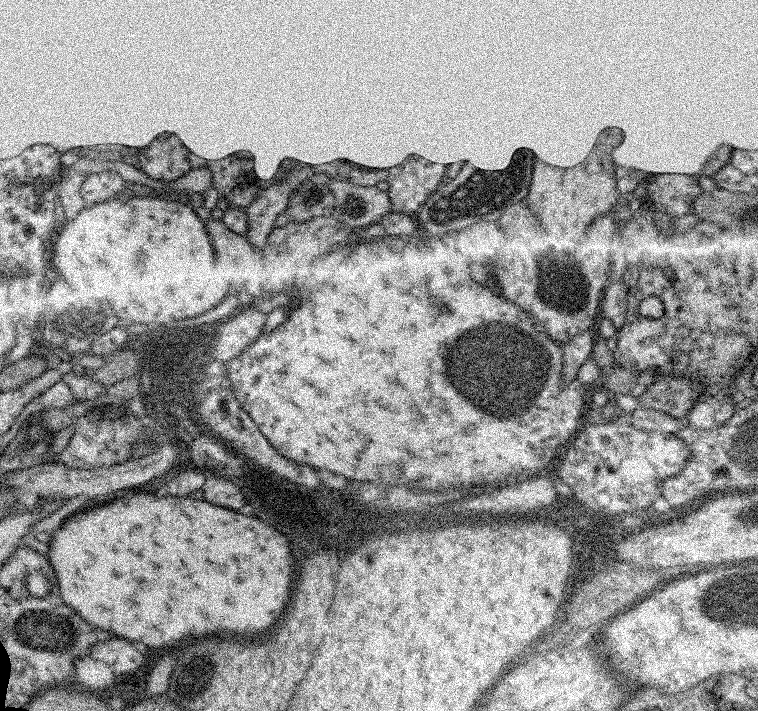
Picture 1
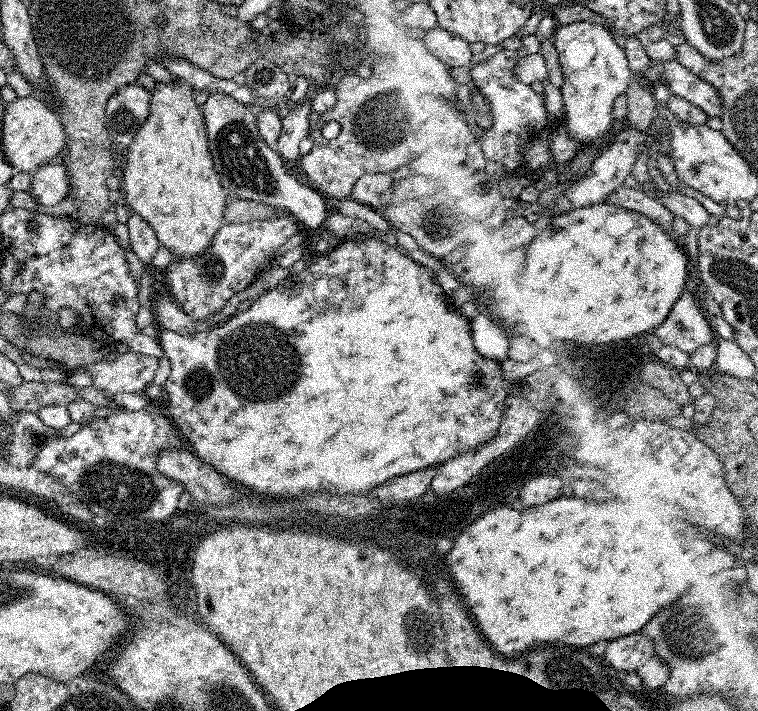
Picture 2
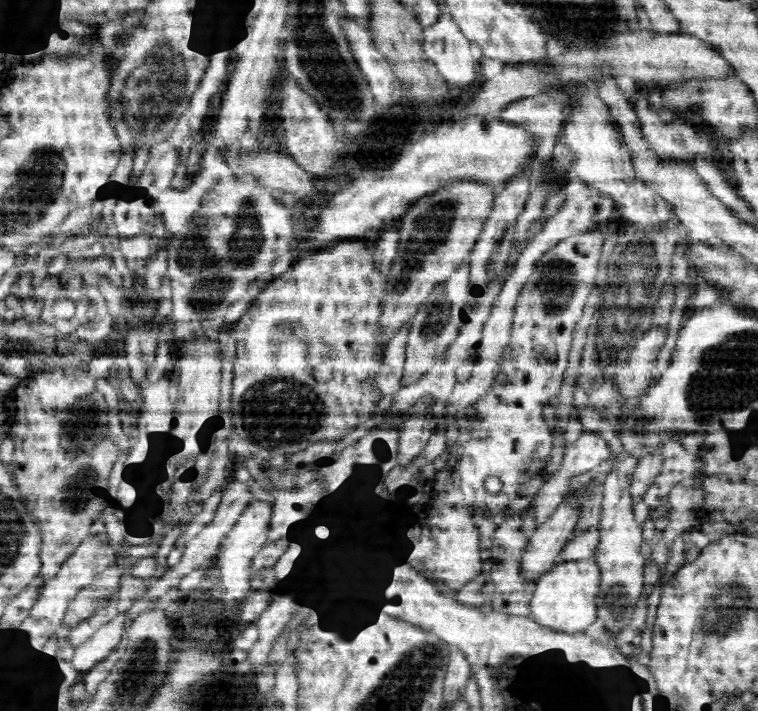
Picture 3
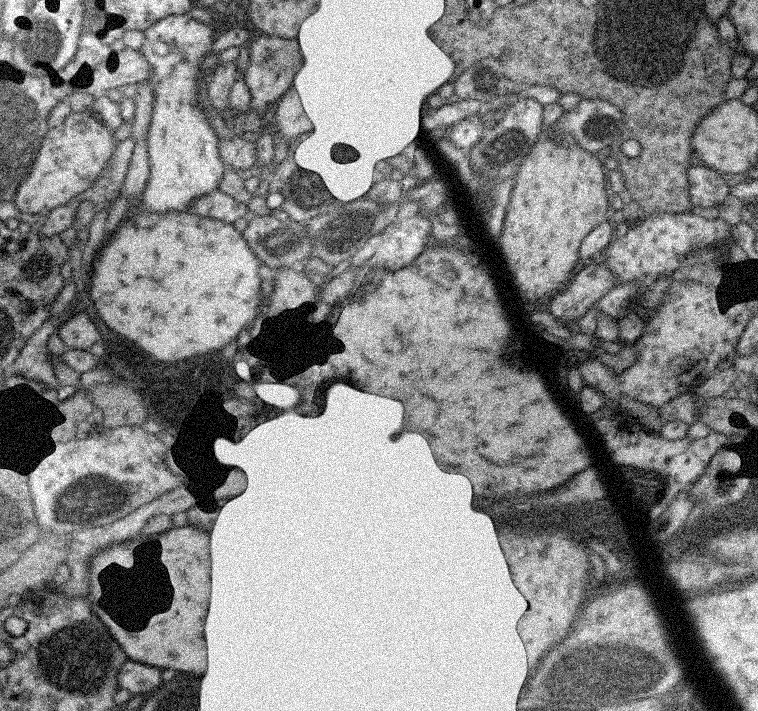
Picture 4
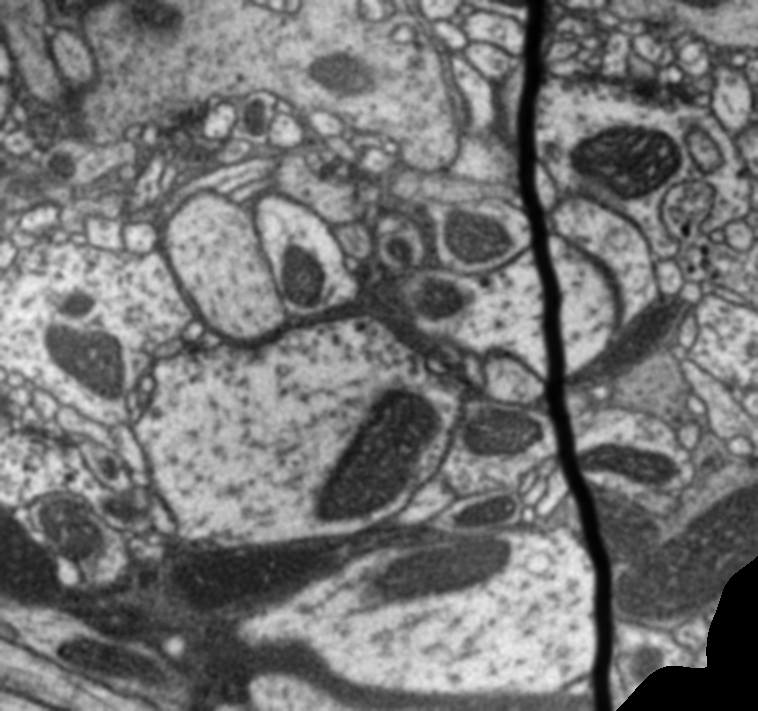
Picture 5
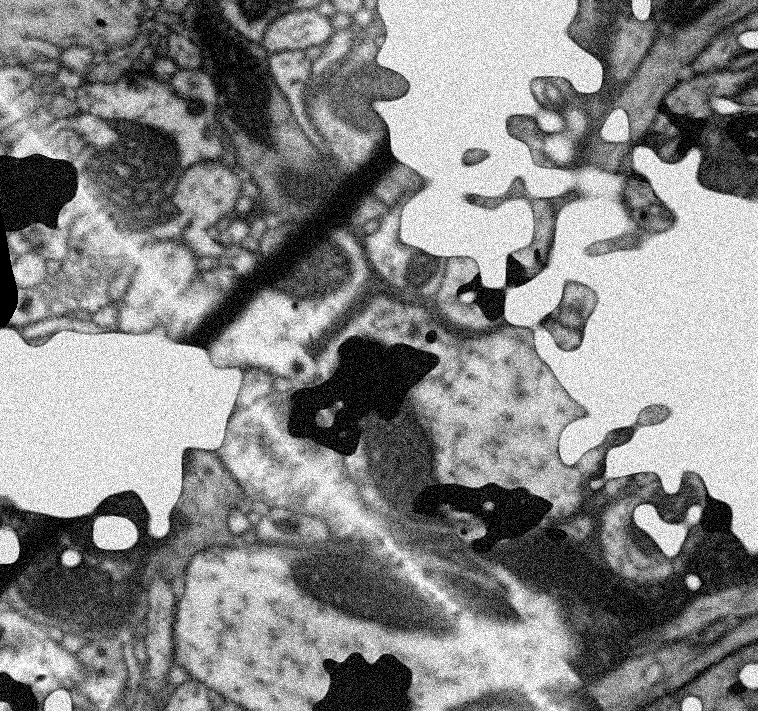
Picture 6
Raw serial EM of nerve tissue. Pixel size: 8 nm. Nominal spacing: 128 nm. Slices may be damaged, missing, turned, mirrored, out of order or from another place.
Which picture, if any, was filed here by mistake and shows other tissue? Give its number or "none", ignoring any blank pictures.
3

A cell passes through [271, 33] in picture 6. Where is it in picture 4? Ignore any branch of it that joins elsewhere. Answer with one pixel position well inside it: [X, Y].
[276, 64]

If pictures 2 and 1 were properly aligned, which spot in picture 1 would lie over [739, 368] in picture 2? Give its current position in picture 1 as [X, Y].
[31, 359]

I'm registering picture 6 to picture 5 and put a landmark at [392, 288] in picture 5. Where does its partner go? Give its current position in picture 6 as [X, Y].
[335, 249]

